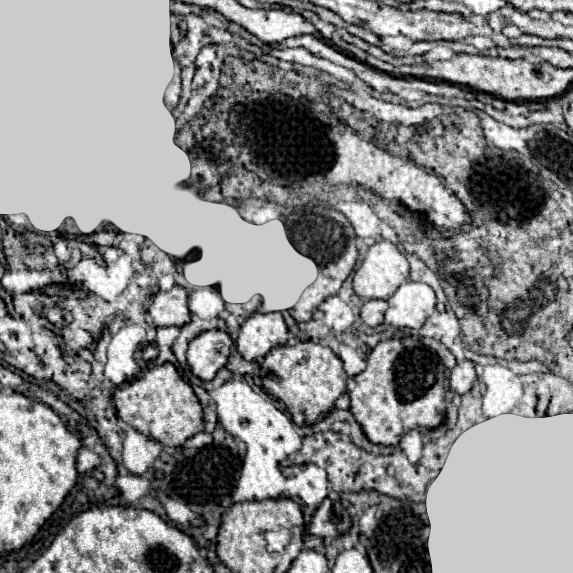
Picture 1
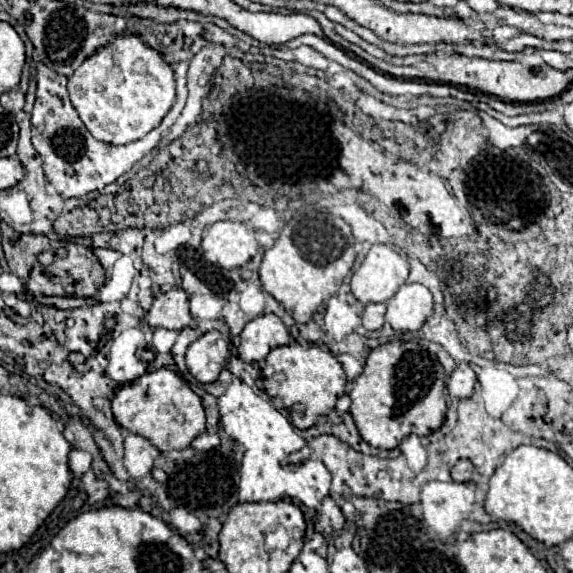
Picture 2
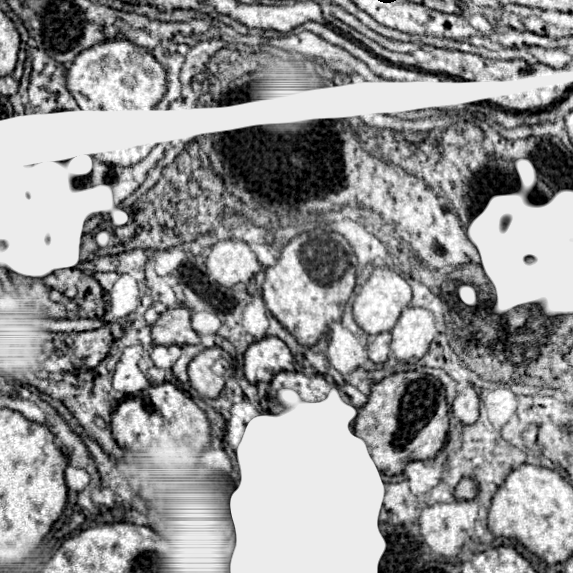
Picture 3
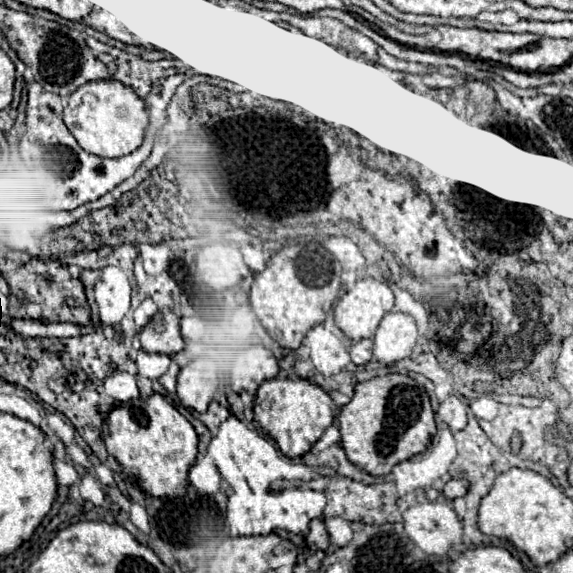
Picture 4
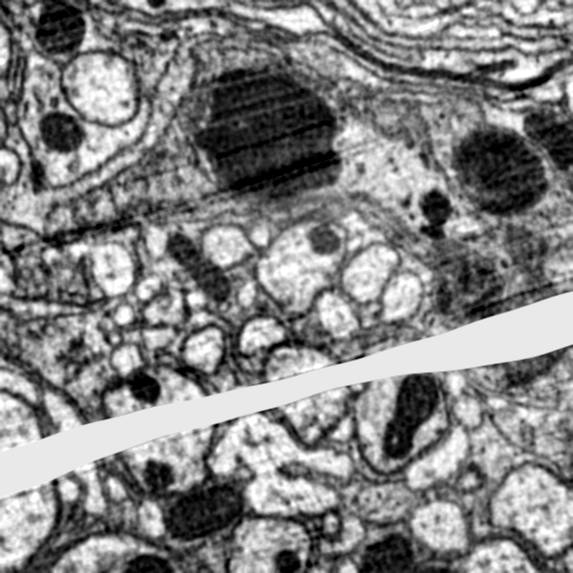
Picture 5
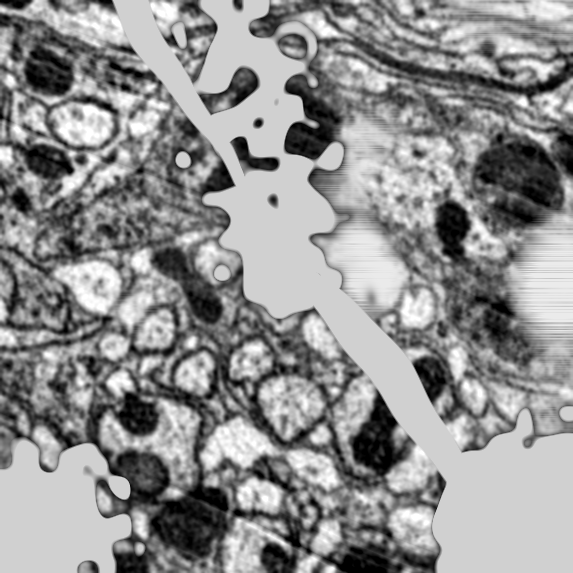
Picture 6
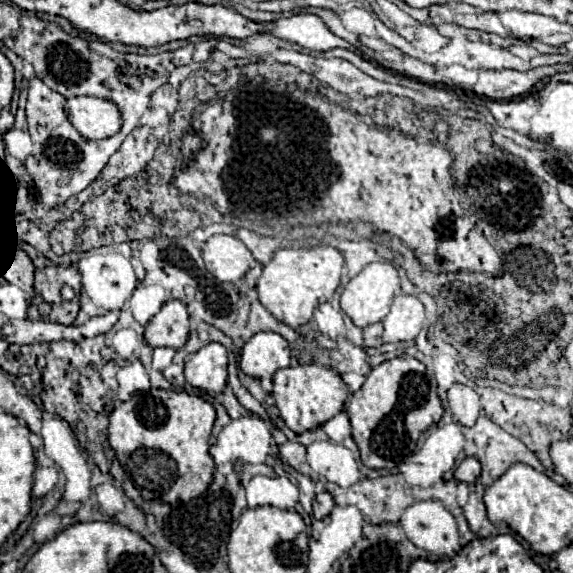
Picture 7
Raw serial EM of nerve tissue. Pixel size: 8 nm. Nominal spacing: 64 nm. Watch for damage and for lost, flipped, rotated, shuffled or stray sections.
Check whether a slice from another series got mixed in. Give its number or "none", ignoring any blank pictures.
none

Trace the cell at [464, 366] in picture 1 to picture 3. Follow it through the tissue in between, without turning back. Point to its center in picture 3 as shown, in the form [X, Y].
[466, 407]

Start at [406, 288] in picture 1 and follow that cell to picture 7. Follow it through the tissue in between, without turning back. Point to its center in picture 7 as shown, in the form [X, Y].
[404, 322]

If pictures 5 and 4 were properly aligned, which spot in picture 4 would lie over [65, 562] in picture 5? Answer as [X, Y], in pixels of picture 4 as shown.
[57, 544]

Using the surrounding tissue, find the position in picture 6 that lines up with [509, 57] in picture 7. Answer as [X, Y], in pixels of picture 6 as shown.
[529, 45]

